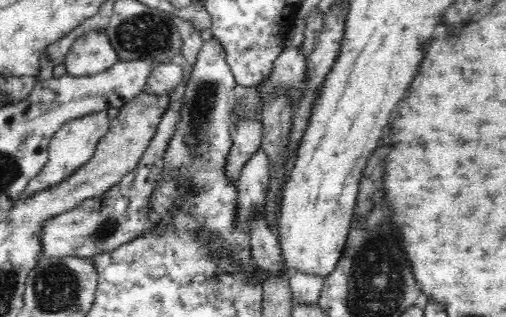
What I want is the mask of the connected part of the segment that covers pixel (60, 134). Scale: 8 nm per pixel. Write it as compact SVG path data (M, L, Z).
M99 111L99 113L89 113L85 117L79 117L79 119L73 119L73 121L67 121L53 137L51 145L49 145L49 161L47 165L43 167L43 171L21 191L19 195L19 201L17 203L25 203L25 199L33 197L35 193L41 193L41 191L47 191L51 187L57 187L61 185L63 181L67 181L71 175L75 175L77 171L81 171L81 167L85 167L93 157L95 157L95 151L97 151L97 145L99 141L109 133L109 127L111 127L111 119L107 117L107 111Z

